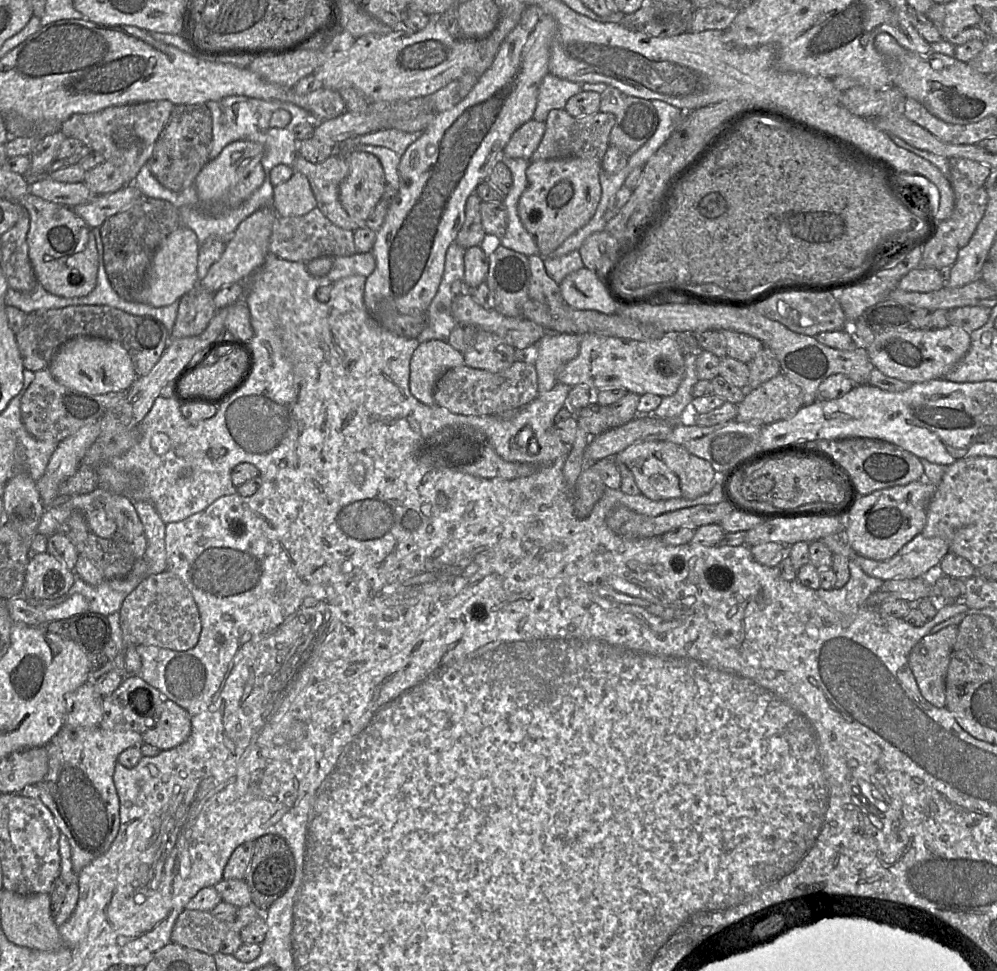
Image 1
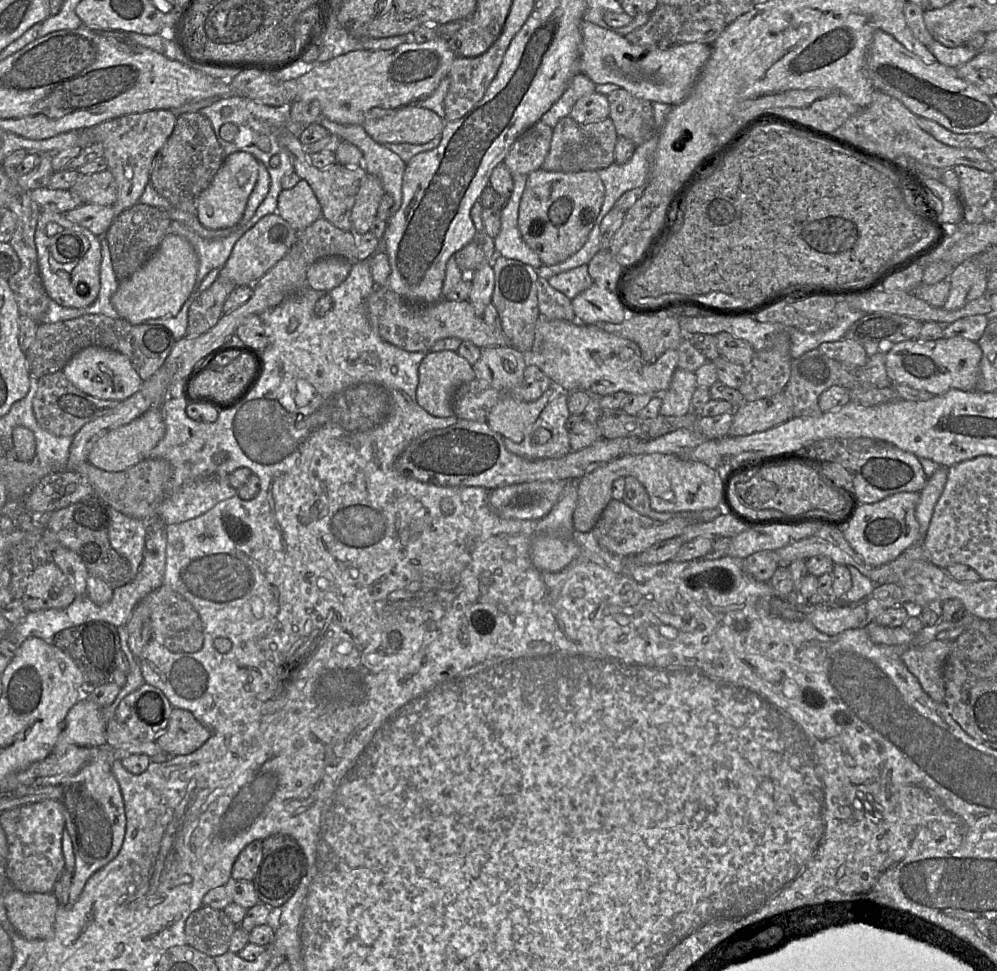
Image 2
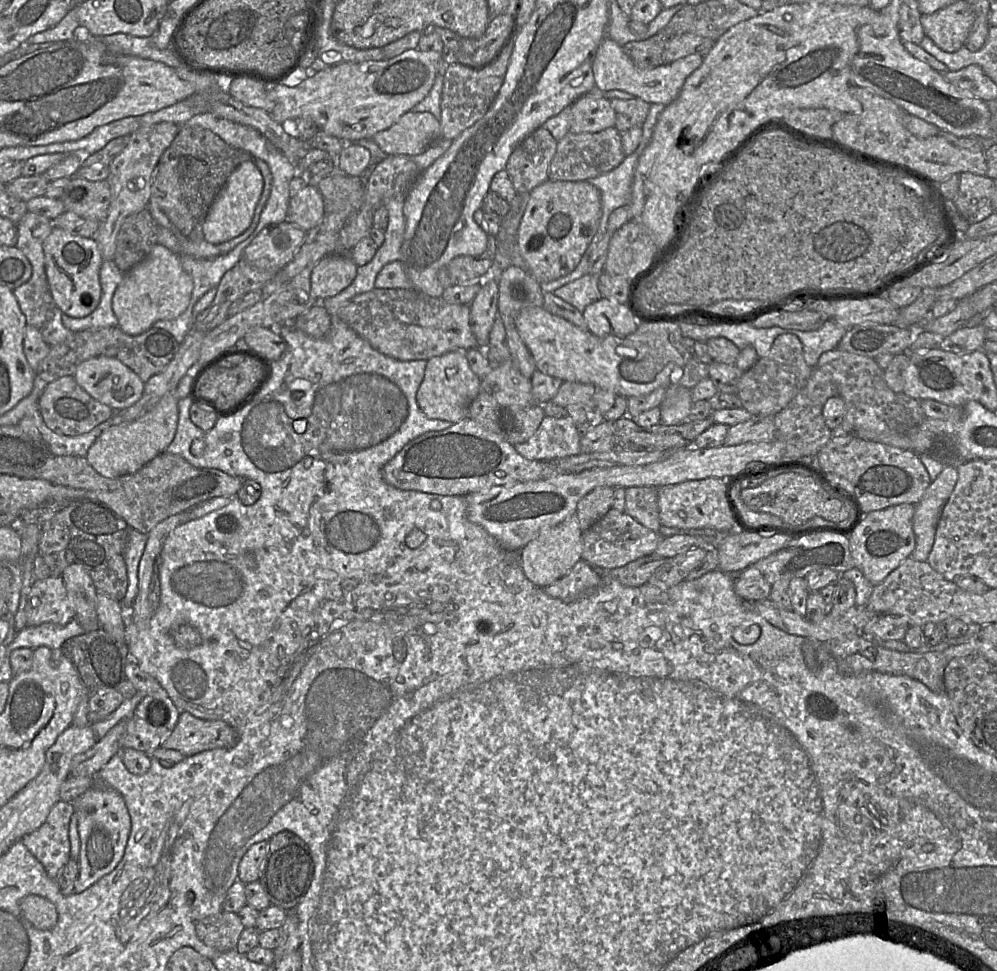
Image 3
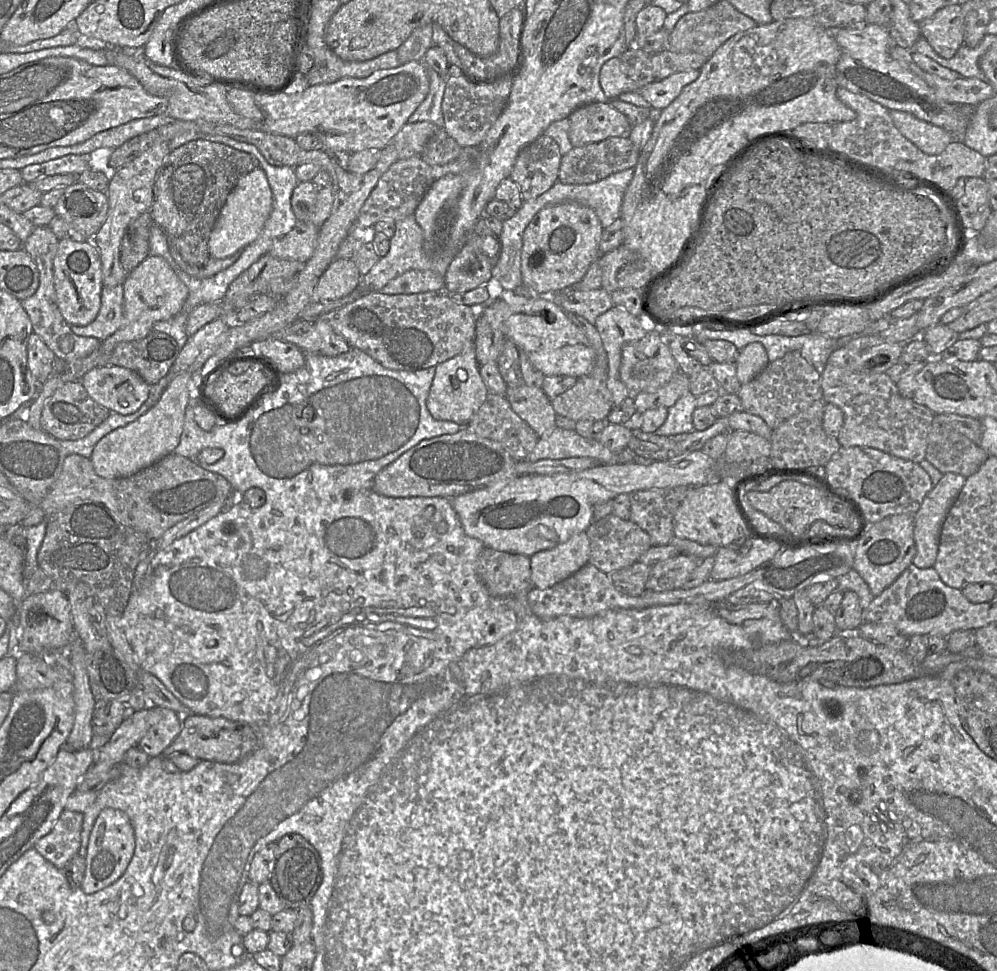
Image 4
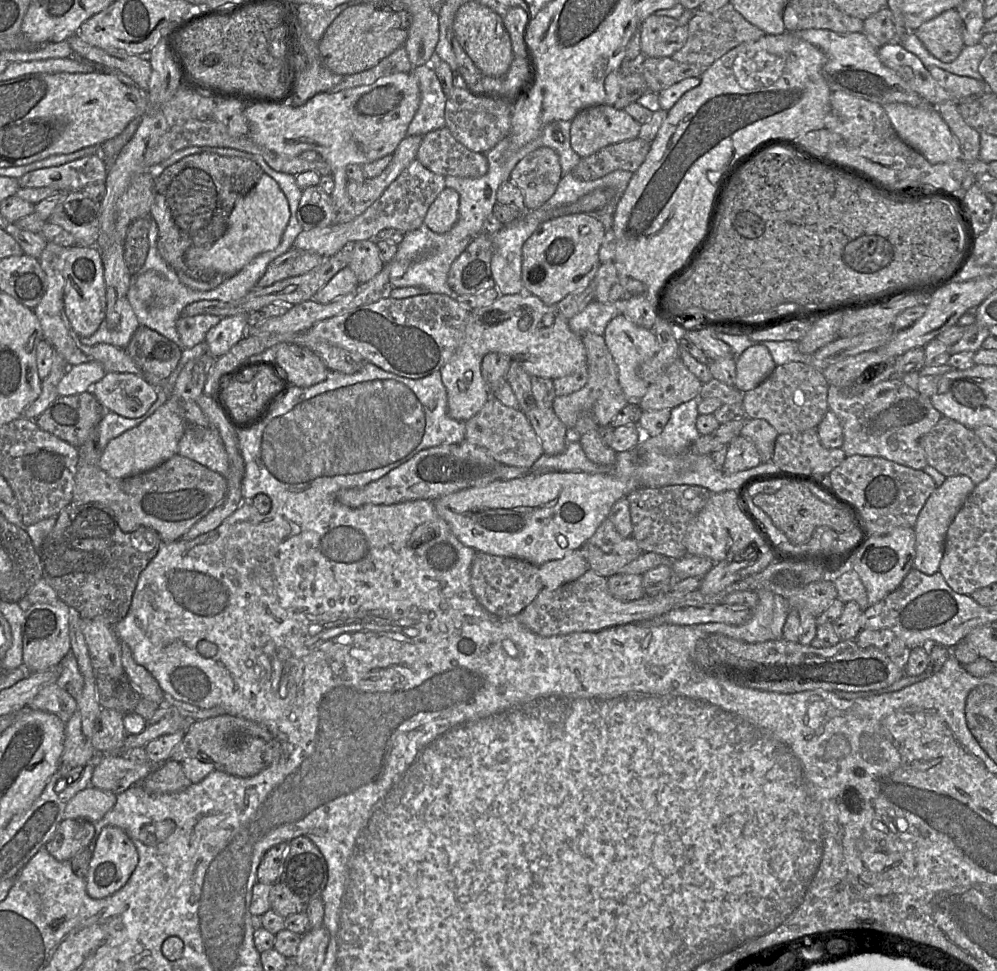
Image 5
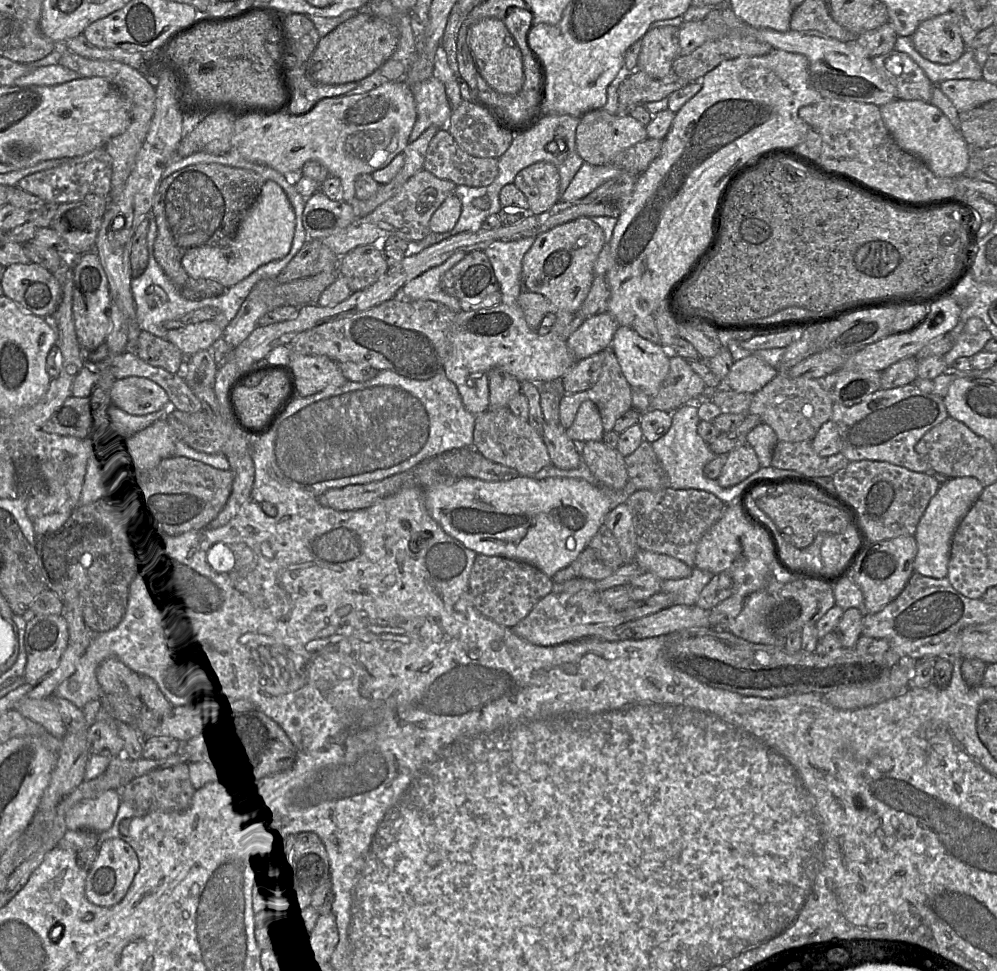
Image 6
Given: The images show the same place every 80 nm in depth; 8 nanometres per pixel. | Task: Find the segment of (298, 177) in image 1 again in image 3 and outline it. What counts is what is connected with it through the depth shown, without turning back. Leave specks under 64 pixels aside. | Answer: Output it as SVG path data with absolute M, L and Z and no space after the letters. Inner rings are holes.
M308 184L290 197L286 222L307 232L315 228L324 216L324 200L314 185Z

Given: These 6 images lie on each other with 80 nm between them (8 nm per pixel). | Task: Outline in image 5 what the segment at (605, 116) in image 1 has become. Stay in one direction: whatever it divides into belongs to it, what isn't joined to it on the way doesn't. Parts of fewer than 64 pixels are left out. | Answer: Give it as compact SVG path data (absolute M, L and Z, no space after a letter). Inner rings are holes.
M640 138L611 144L581 158L570 173L584 181L596 180L615 170L626 170L634 174L644 162L650 147L651 142Z

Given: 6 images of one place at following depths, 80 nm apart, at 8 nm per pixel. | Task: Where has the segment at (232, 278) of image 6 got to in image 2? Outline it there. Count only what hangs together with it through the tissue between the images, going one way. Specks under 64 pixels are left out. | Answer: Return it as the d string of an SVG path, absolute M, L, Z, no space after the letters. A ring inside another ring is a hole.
M244 151L229 154L209 187L197 199L199 223L209 230L231 229L239 225L257 178L258 160L253 155Z

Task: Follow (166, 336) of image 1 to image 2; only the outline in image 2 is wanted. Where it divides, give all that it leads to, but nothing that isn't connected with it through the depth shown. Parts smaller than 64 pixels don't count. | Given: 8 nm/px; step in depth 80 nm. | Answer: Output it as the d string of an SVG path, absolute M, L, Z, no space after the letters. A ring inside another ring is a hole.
M85 314L67 321L39 323L35 340L26 351L25 357L30 374L39 379L44 375L62 371L76 353L96 346L125 355L142 381L145 381L163 365L176 341L171 331L160 324L132 325L120 317Z

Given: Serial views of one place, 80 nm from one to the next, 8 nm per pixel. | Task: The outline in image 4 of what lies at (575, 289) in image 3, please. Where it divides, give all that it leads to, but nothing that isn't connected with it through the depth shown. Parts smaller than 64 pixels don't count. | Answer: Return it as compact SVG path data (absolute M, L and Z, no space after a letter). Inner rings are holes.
M602 287L589 291L574 290L560 295L560 298L566 311L584 317L592 325L600 315L614 306L610 294Z

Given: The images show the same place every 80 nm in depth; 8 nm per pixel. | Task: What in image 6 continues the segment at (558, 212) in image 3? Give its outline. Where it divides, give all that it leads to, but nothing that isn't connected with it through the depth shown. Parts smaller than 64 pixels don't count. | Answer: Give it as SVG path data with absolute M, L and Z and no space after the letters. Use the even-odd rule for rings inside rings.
M580 217L560 224L540 235L533 242L529 251L522 260L522 273L520 279L520 293L516 299L522 309L525 321L529 328L539 334L554 330L554 313L562 310L576 313L586 300L594 278L594 264L605 244L602 229L589 217ZM547 316L548 328L540 330L540 326Z

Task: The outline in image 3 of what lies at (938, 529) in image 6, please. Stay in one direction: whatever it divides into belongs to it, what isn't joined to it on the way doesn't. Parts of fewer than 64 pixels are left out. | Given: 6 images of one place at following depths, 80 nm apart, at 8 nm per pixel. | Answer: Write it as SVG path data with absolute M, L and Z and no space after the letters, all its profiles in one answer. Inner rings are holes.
M945 465L935 480L931 481L923 497L915 505L913 531L916 539L911 557L927 561L932 550L937 524L943 507L951 496L958 480L955 466Z

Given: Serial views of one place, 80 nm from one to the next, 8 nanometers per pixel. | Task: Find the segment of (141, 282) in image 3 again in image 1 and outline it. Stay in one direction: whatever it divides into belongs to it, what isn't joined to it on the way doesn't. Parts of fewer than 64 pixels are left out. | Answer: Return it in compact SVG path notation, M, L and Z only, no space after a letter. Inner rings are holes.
M186 227L172 232L156 251L141 294L136 302L154 307L167 306L178 300L188 291L195 288L198 282L199 243L195 233Z

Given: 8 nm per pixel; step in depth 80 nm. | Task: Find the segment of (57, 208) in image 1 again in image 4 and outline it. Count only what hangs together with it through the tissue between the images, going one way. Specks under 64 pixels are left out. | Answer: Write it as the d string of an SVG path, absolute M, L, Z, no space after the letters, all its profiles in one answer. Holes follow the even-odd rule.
M58 241L53 260L54 287L58 308L69 325L86 326L97 317L101 307L103 271L100 253L93 241Z

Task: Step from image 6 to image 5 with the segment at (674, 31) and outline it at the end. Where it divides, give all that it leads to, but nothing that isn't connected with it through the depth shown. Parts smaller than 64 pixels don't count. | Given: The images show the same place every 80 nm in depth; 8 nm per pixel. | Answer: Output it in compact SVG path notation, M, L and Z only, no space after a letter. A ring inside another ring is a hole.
M657 14L647 17L639 29L642 56L644 58L656 57L656 45L665 41L677 27L678 23L675 18Z

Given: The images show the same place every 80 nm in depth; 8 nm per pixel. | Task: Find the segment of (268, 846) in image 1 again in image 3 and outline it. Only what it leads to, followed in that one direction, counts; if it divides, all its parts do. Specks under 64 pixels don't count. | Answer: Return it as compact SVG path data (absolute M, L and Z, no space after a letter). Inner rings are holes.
M283 831L268 840L268 852L260 867L258 882L265 890L271 905L283 908L285 911L295 909L308 892L316 871L306 844L297 835Z

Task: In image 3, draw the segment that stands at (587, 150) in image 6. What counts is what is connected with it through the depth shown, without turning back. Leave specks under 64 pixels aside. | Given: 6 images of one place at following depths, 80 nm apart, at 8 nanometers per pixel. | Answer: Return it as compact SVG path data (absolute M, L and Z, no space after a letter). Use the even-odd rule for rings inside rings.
M583 95L572 104L569 126L572 133L595 133L614 125L615 112L605 96Z

